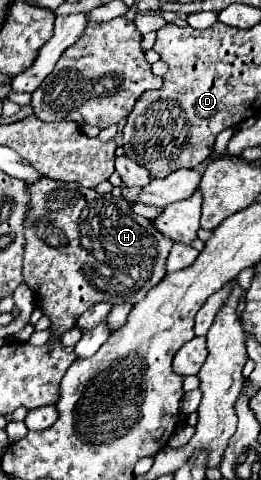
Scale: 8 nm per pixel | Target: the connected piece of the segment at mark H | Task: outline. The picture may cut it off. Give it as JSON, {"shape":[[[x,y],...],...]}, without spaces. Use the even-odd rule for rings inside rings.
{"shape":[[[40,177],[40,181],[26,183],[26,193],[30,195],[28,213],[24,217],[24,283],[34,291],[34,303],[46,315],[52,325],[52,337],[48,347],[52,349],[60,343],[60,337],[74,327],[76,319],[100,301],[112,305],[136,305],[146,297],[146,293],[156,287],[166,277],[166,259],[172,249],[172,241],[160,235],[154,225],[140,215],[134,215],[132,205],[126,199],[114,199],[112,193],[96,193],[94,189],[56,181],[52,177]],[[94,225],[94,243],[90,243],[90,229]]]}

